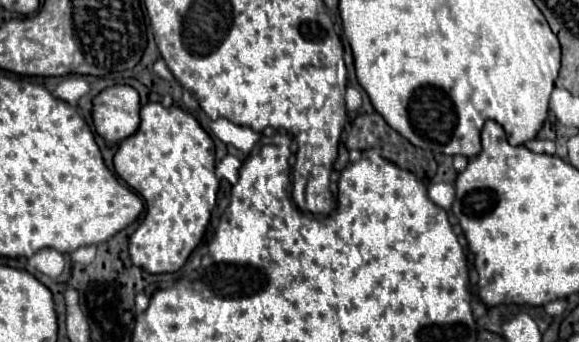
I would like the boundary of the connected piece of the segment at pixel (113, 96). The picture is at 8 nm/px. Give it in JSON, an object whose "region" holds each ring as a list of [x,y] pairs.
{"region":[[[113,85],[93,99],[95,131],[111,143],[121,143],[139,129],[139,93],[129,85]]]}

